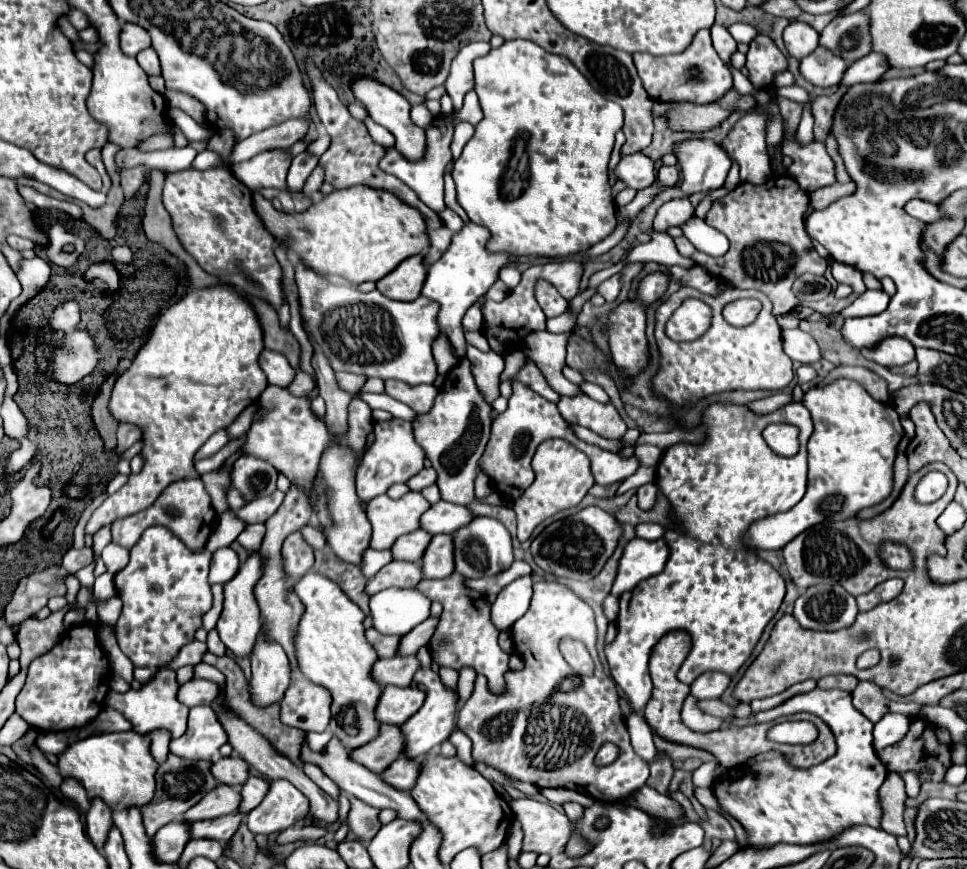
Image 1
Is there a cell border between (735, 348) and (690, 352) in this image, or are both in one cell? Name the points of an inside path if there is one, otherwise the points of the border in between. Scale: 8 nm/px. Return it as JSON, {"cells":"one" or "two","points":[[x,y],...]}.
{"cells":"one","points":[[709,347]]}

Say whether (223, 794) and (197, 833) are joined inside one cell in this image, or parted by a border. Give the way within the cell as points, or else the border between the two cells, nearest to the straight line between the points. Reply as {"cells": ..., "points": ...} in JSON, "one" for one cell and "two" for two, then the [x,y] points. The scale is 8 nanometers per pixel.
{"cells":"two","points":[[191,824],[194,821],[201,821],[204,819],[215,819],[221,817],[222,815],[229,815],[230,813],[234,813],[234,811],[237,810]]}

